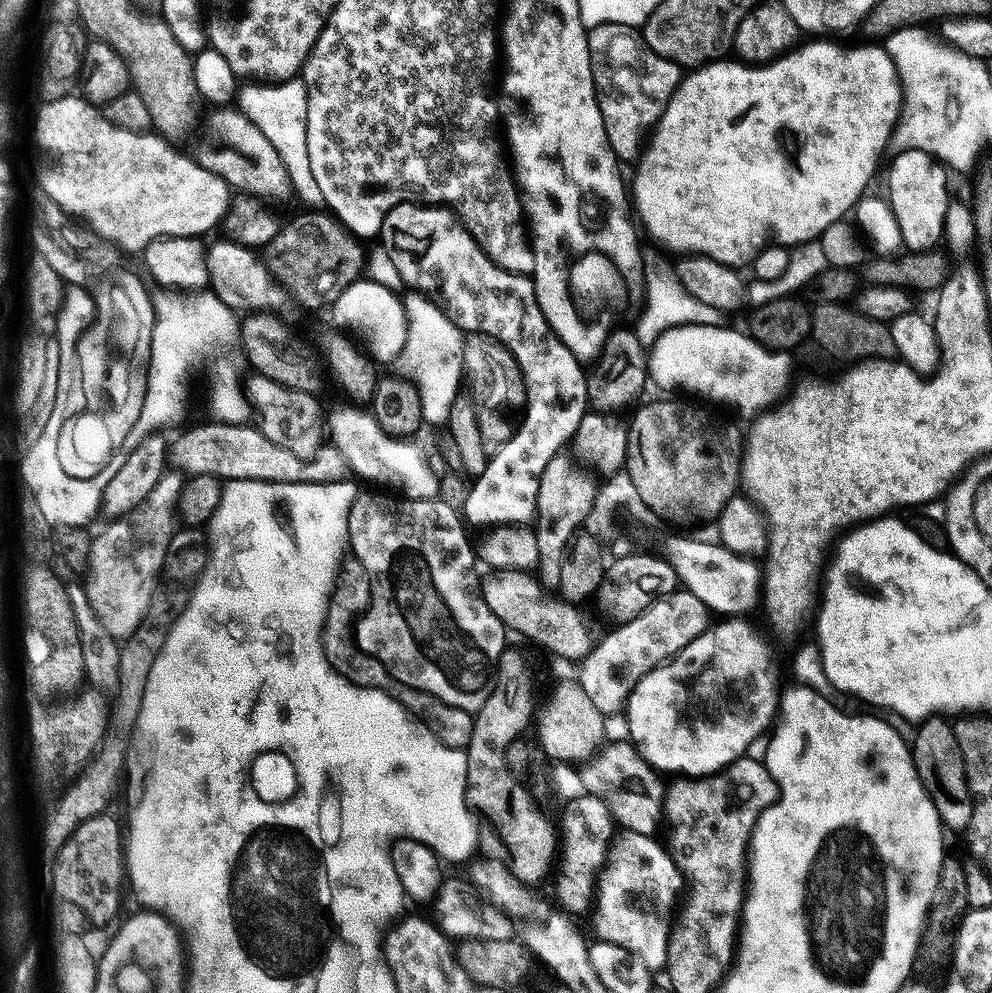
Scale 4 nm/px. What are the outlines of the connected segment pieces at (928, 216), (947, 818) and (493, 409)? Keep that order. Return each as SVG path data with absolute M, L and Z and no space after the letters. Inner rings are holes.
M911 148L905 152L896 152L893 155L892 169L888 172L888 194L886 193L886 201L889 207L892 208L894 218L897 219L897 224L899 230L901 230L901 242L908 252L927 252L929 250L935 249L937 247L936 243L941 243L944 234L944 219L948 213L948 206L950 203L950 197L948 197L948 176L949 173L946 171L945 165L941 161L937 160L935 156L929 154L929 152L923 152L917 148Z
M937 714L919 721L917 738L911 744L910 751L918 778L934 802L934 810L938 810L941 825L949 833L963 833L972 813L972 791L968 789L968 779L964 777L964 763L962 750L958 750L958 738L954 738L952 724L944 720L947 719Z
M480 332L465 335L462 362L466 392L476 405L476 417L482 430L482 446L489 454L497 452L502 446L506 446L513 434L512 412L519 413L525 407L524 376L520 373L520 367L512 351Z

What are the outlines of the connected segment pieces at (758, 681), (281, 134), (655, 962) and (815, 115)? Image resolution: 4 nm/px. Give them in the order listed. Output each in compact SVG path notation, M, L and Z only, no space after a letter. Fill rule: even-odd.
M732 618L721 619L724 620L721 624L713 623L711 626L705 628L704 633L692 639L678 655L660 664L654 670L650 670L650 674L646 674L642 677L634 686L632 693L628 695L628 703L626 705L626 713L628 712L628 732L633 736L631 739L635 741L634 747L636 751L640 753L640 757L643 758L647 764L651 764L653 769L680 769L685 771L683 772L685 775L694 778L698 776L709 776L713 772L727 767L733 760L739 760L741 756L745 755L745 753L749 751L748 747L750 747L760 735L763 737L765 733L769 731L770 725L777 715L778 688L776 692L776 672L772 669L771 646L768 645L750 625L739 624L736 620L728 619Z
M293 78L283 82L273 83L271 86L256 86L260 88L241 87L238 92L239 111L242 112L278 150L292 183L297 189L313 183L312 167L308 157L306 144L308 126L308 90L304 87L303 79Z
M627 830L617 831L615 835L611 837L610 843L606 848L606 855L602 861L602 867L599 869L598 875L594 880L594 900L596 896L596 909L592 912L592 928L597 933L595 934L599 939L610 942L614 946L622 946L622 950L626 950L628 955L633 960L642 963L650 970L656 970L656 968L663 969L668 962L668 934L670 931L670 916L668 920L668 907L671 906L676 890L678 888L678 882L681 881L681 874L676 869L676 864L673 862L671 855L666 851L663 843L659 844L659 839L647 836L646 834L638 834L637 832L629 832Z
M865 43L865 48L839 48L836 44L808 44L797 47L763 66L749 66L743 62L728 64L717 62L706 64L703 68L689 71L680 85L667 97L664 113L660 121L651 129L647 137L648 149L638 156L640 165L636 177L630 180L630 196L634 201L634 212L639 223L664 248L679 254L708 256L727 268L743 269L743 264L751 265L764 248L775 242L777 245L795 246L804 241L819 237L826 226L835 220L843 220L855 209L861 197L869 191L868 183L876 172L876 159L889 147L892 131L900 119L902 93L900 79L891 56L883 47L875 43Z

